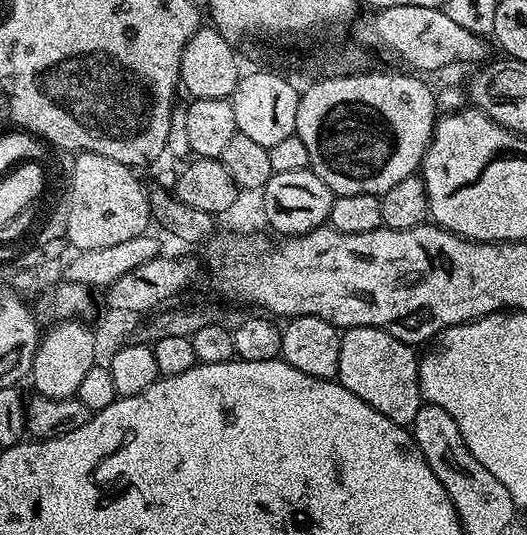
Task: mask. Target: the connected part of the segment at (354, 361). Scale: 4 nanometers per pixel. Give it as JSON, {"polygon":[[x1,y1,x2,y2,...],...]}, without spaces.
{"polygon":[[355,327,344,330,339,347,339,371,336,380,347,391,359,395,363,403,375,407,379,415,387,415,396,425,412,426,419,415,423,398,419,387,417,367,419,357,414,346,387,335,387,331,375,327]]}

